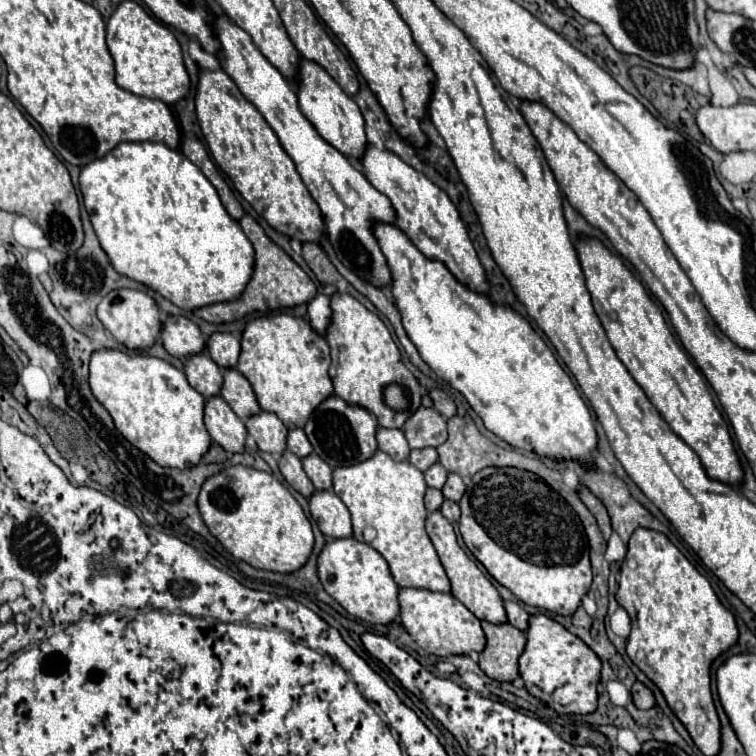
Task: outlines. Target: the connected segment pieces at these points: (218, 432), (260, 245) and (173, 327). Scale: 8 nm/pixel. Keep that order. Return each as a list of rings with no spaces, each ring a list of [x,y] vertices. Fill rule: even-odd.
[[[212,397],[206,401],[204,415],[206,429],[210,437],[228,453],[244,453],[246,427],[244,421],[230,409],[222,397]]]
[[[244,215],[240,219],[240,225],[242,225],[242,231],[246,233],[246,237],[252,241],[254,251],[256,251],[256,267],[254,267],[254,273],[252,273],[252,279],[250,279],[246,291],[236,301],[206,305],[202,309],[196,309],[194,315],[202,317],[208,323],[230,323],[230,321],[238,321],[244,315],[254,313],[254,311],[264,313],[264,311],[274,311],[274,309],[290,309],[290,307],[312,301],[318,293],[312,279],[274,241],[268,239],[268,235],[256,223],[256,219],[252,219],[250,215]],[[230,313],[232,313],[232,319],[230,319]]]
[[[168,317],[162,329],[162,345],[170,355],[188,359],[188,355],[198,355],[206,349],[206,337],[190,319]]]

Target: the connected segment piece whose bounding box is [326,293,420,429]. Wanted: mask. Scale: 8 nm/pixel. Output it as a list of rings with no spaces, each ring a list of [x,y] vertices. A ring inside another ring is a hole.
[[[332,295],[332,323],[326,333],[326,341],[330,345],[332,365],[330,377],[334,383],[334,393],[342,397],[346,403],[360,405],[376,415],[382,427],[402,429],[404,423],[418,411],[420,407],[420,383],[408,371],[402,361],[402,355],[392,341],[388,327],[382,323],[378,315],[368,311],[360,301],[350,295]],[[390,385],[398,385],[406,399],[402,407],[390,407],[386,401],[386,389]]]

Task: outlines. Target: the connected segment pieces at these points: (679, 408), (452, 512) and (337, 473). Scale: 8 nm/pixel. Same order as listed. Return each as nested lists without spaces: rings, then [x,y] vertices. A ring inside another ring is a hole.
[[[578,237],[576,249],[588,291],[592,295],[592,305],[618,359],[626,365],[670,429],[698,453],[706,475],[726,485],[740,485],[744,471],[734,451],[728,425],[716,409],[702,373],[694,367],[688,353],[682,351],[676,337],[670,333],[660,307],[650,299],[642,283],[626,269],[622,259],[608,251],[598,239]]]
[[[444,501],[440,513],[450,521],[450,523],[456,523],[460,519],[460,507],[456,501]]]
[[[378,451],[368,461],[334,469],[334,493],[352,513],[354,537],[358,541],[362,541],[362,531],[366,527],[376,529],[376,539],[370,541],[370,547],[388,561],[394,581],[400,587],[450,593],[446,571],[424,529],[428,513],[424,507],[426,481],[422,471],[418,471],[410,461],[398,463],[390,455]]]

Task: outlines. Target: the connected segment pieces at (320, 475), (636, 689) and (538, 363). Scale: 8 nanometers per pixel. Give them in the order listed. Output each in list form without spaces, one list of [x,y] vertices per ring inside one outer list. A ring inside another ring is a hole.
[[[312,453],[302,461],[302,465],[308,479],[318,491],[332,491],[332,469],[328,463],[324,463],[316,453]]]
[[[640,681],[632,685],[632,699],[638,709],[650,709],[654,705],[654,693]]]
[[[376,221],[372,225],[372,233],[386,257],[392,275],[392,295],[410,341],[416,345],[420,357],[430,365],[430,369],[466,397],[470,407],[484,421],[486,429],[518,449],[536,451],[538,455],[554,459],[570,457],[584,463],[592,461],[590,451],[596,449],[598,437],[590,411],[578,395],[572,379],[532,325],[512,307],[498,305],[488,295],[468,289],[442,261],[428,259],[396,225]]]

